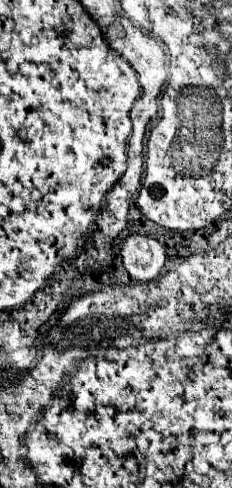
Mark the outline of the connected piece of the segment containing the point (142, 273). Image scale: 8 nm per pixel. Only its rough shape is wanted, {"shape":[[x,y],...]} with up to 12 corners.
{"shape":[[141,234],[125,238],[129,276],[155,280],[169,260],[165,244]]}

